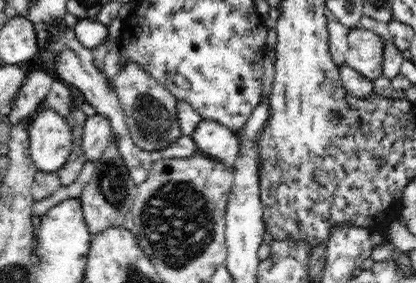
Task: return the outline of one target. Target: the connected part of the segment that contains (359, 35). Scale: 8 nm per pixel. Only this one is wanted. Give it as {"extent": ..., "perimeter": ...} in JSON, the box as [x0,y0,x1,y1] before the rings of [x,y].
{"extent":[346,27,384,81],"perimeter":[[[356,27],[348,33],[347,41],[346,65],[370,81],[383,76],[384,42],[378,33]]]}

